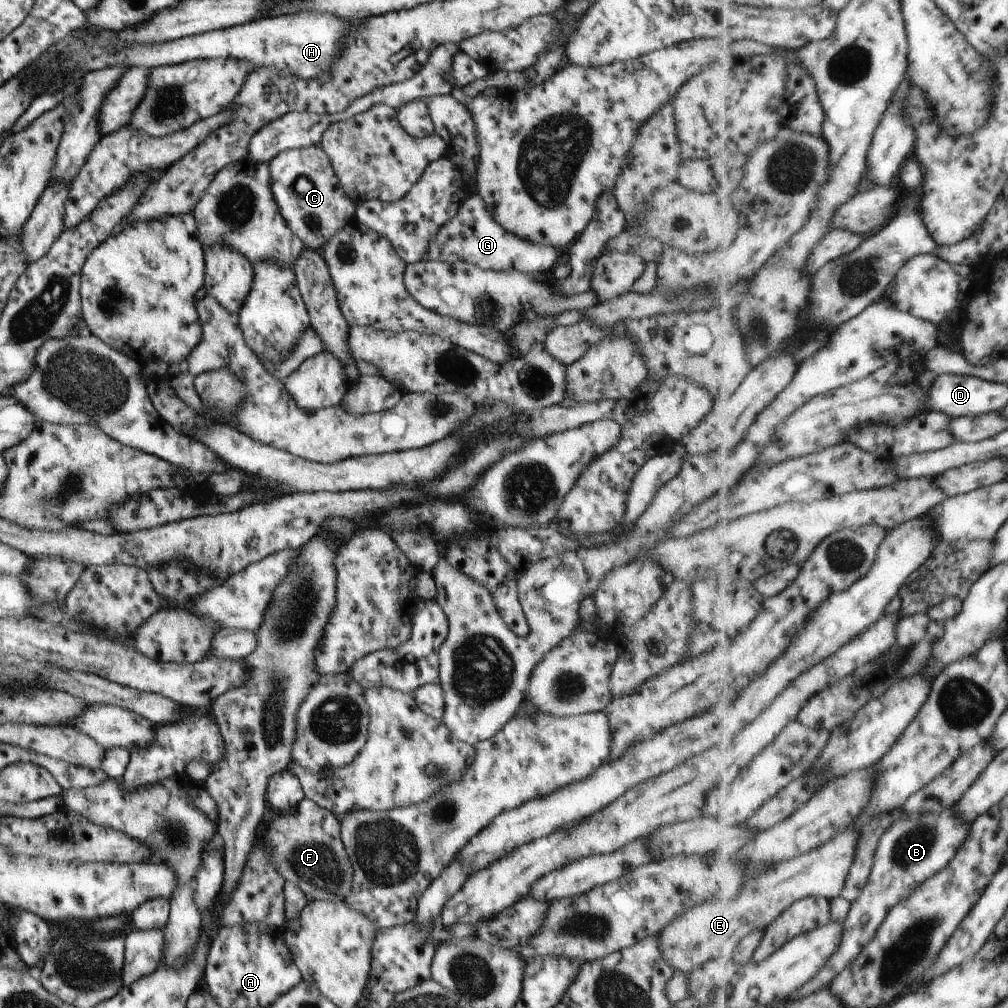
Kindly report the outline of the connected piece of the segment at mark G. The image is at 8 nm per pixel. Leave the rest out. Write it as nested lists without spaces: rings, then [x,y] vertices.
[[[475,192],[462,202],[456,216],[453,216],[451,220],[447,220],[447,222],[439,228],[439,232],[429,240],[427,252],[423,254],[423,260],[446,262],[458,262],[461,260],[463,263],[491,271],[517,270],[518,272],[531,274],[533,276],[547,276],[554,267],[554,264],[563,259],[560,256],[562,253],[563,252],[557,250],[557,248],[551,248],[551,246],[545,246],[545,244],[535,244],[535,242],[531,242],[531,240],[523,240],[523,238],[513,236],[511,232],[505,232],[505,230],[501,228],[501,224],[497,224],[497,220],[493,220],[491,210],[485,208],[485,202],[483,202],[479,194]]]

